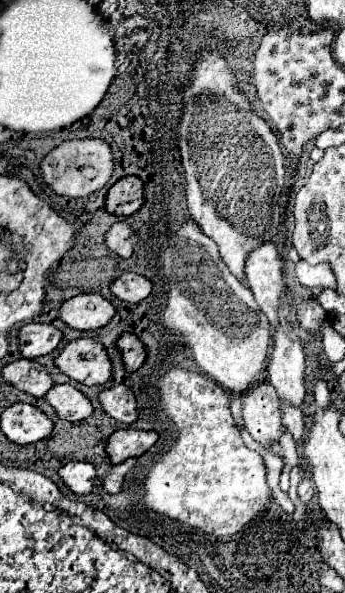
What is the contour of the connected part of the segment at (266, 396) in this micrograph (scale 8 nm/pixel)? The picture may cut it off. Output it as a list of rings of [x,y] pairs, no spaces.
[[[262,381],[260,385],[250,387],[242,395],[242,419],[250,435],[262,443],[270,445],[270,441],[282,435],[282,417],[278,409],[278,395],[276,389]]]

